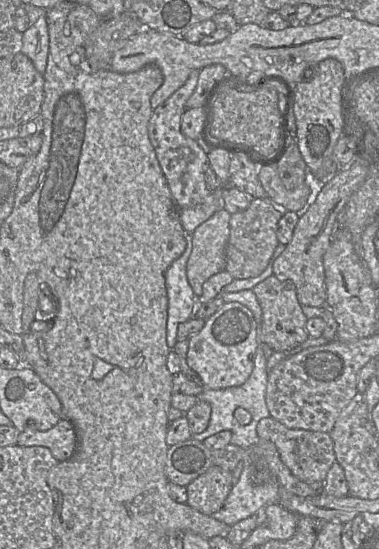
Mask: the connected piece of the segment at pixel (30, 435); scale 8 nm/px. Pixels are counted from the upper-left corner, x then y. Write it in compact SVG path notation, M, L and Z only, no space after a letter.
M62 418L47 431L25 429L17 440L19 446L44 446L58 462L70 459L76 451L76 431L70 420Z

